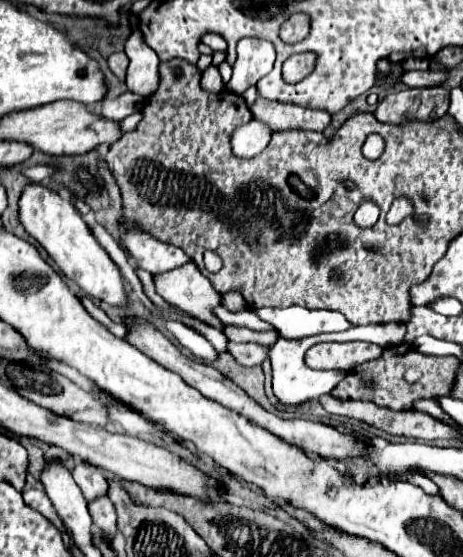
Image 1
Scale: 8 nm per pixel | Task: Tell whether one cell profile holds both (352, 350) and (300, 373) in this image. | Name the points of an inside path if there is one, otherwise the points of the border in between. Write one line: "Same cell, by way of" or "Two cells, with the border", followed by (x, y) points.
Two cells, with the border (332, 342), (319, 343), (318, 345), (313, 345), (313, 347), (311, 347), (305, 355), (305, 363), (311, 369), (314, 370), (341, 370), (347, 372)

